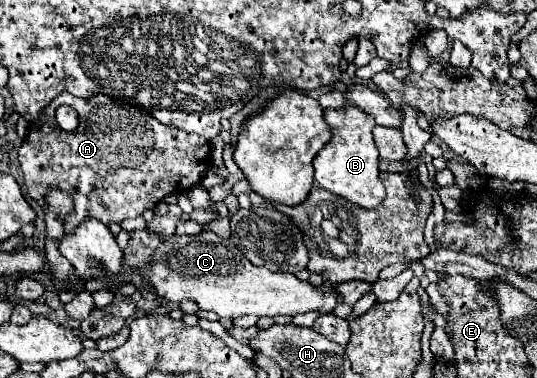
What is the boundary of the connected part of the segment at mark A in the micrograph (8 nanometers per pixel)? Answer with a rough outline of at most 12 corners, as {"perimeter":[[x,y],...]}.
{"perimeter":[[109,95],[51,109],[19,149],[27,193],[75,231],[201,183],[211,145]]}

